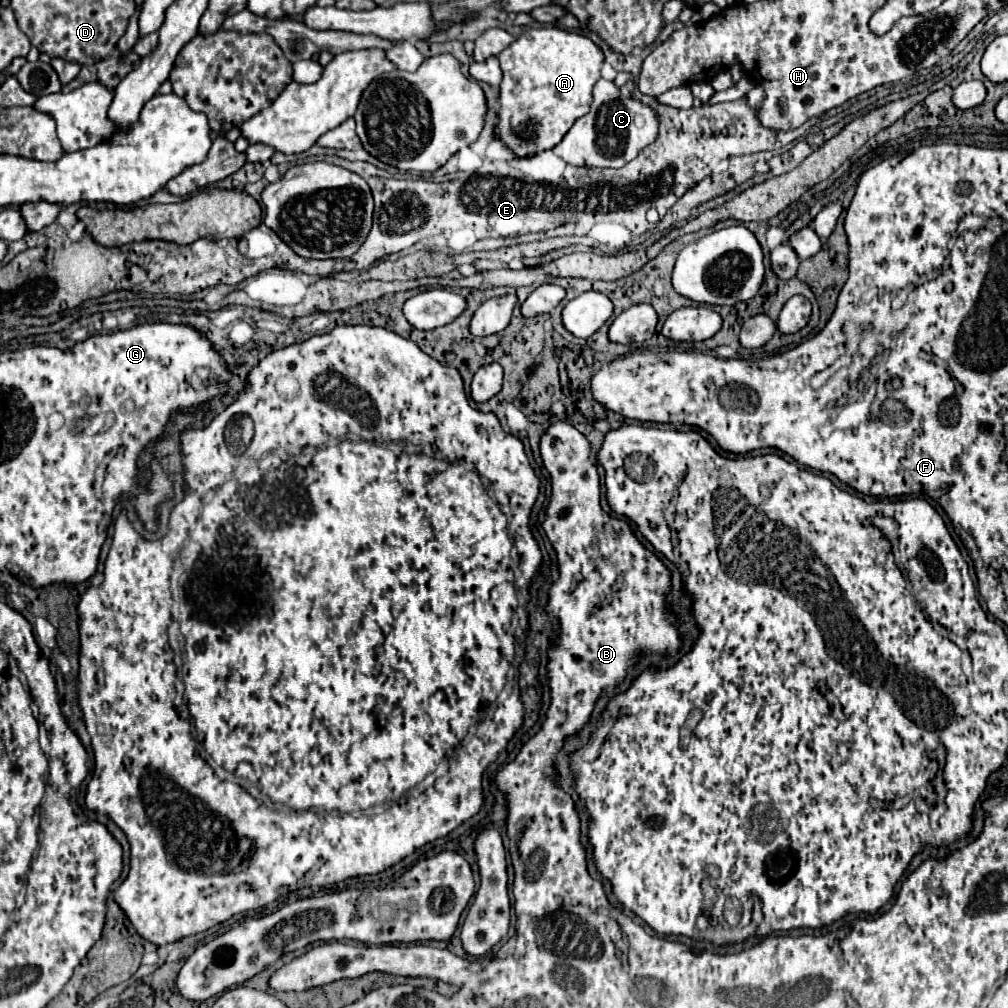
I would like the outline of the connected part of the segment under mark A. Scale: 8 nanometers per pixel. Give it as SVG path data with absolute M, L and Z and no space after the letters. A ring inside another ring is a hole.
M558 26L530 28L518 36L500 56L500 66L504 72L504 80L500 84L500 122L498 134L518 156L528 156L540 150L554 148L570 126L590 112L592 104L592 88L600 80L600 70L604 62L604 54L598 44L594 44L588 36L576 34Z

